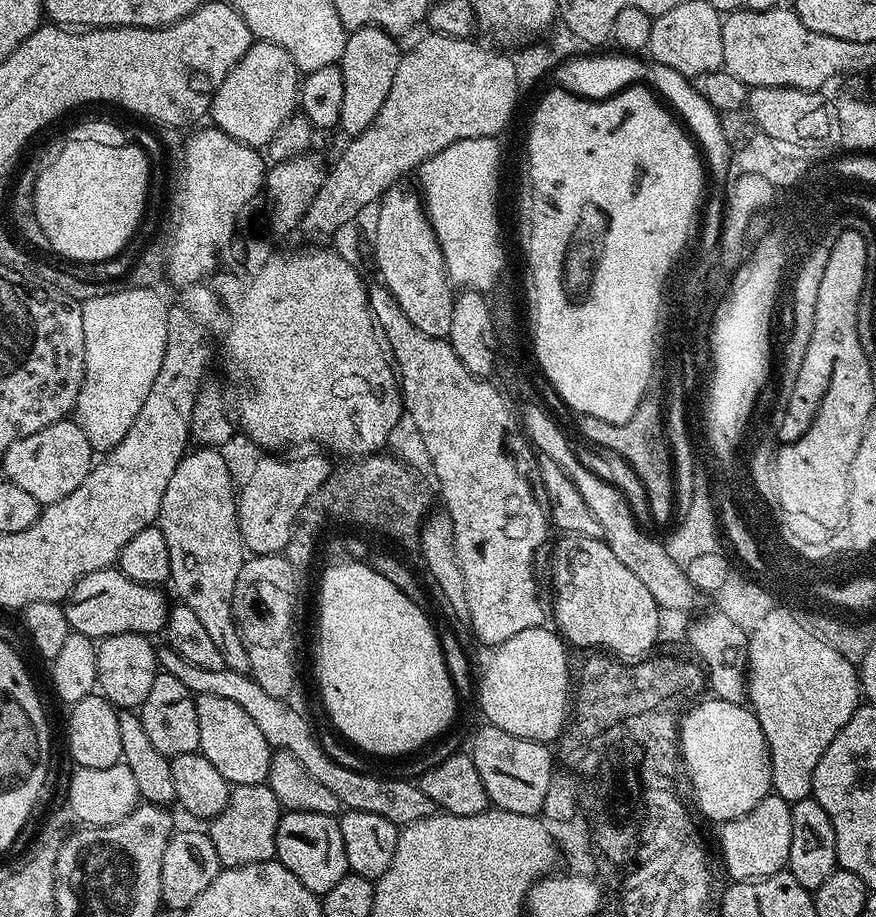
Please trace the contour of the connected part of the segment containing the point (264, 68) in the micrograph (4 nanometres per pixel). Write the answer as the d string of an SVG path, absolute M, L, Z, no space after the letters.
M256 40L218 86L210 109L211 123L238 142L263 149L297 111L301 79L296 63L282 46Z

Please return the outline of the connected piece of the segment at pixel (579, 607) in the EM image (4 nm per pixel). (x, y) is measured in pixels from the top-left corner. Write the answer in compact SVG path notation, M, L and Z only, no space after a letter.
M575 534L563 539L556 548L556 620L563 639L580 648L601 644L620 658L647 657L660 636L662 609L654 594L618 562L603 539Z

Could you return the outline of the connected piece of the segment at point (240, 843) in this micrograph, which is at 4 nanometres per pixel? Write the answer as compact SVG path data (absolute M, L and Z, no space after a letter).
M267 783L238 784L231 789L228 805L210 820L206 833L213 840L214 848L224 868L237 868L243 864L266 862L276 854L276 831L282 815L278 798Z

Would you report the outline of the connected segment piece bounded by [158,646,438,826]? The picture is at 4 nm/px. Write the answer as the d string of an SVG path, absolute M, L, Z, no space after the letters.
M164 646L158 652L158 664L163 671L169 672L186 690L190 690L196 696L213 696L214 698L230 698L246 715L253 720L254 726L262 730L262 738L266 738L269 748L294 754L302 766L322 786L328 787L334 793L334 798L348 810L362 810L366 814L379 814L391 824L403 826L413 824L427 816L437 815L438 809L430 797L423 792L419 783L408 780L395 780L392 776L371 776L368 772L359 772L356 768L347 768L336 760L331 760L324 753L322 745L316 741L308 720L296 708L288 705L287 699L266 694L262 686L248 672L239 672L224 667L222 670L202 670L202 666L194 666L194 662L186 662L170 646Z

